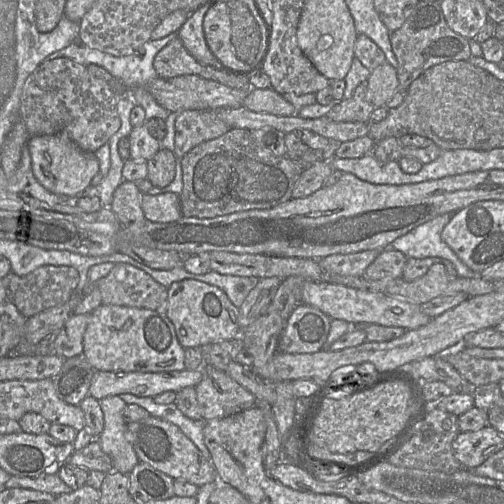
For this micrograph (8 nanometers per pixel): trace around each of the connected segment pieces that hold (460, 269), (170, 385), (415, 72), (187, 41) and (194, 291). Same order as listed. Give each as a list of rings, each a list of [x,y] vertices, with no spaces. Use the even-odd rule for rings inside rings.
[[[445,213],[423,223],[395,239],[389,245],[389,248],[402,252],[407,258],[444,258],[454,265],[459,277],[477,277],[478,274],[462,262],[457,254],[441,238],[442,230],[449,223],[452,216],[453,213]]]
[[[202,369],[127,373],[95,371],[91,379],[89,395],[99,401],[108,396],[126,393],[153,398],[166,391],[178,392],[186,387],[196,387],[202,376]]]
[[[419,1],[403,25],[390,33],[390,42],[398,63],[398,89],[402,91],[407,91],[410,84],[428,68],[446,61],[469,60],[472,56],[469,40],[448,26],[438,1]]]
[[[206,2],[192,12],[178,31],[187,51],[200,63],[219,69],[221,61],[210,50],[204,35],[203,21],[211,3]]]
[[[192,279],[174,282],[167,288],[166,316],[172,322],[177,340],[186,348],[200,348],[213,342],[231,340],[240,335],[238,308],[218,287]]]

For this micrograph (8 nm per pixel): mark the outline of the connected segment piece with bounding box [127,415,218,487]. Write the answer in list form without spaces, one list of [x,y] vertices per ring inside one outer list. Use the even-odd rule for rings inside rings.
[[[150,415],[127,424],[127,429],[129,441],[140,461],[160,470],[173,479],[183,479],[198,487],[218,480],[212,460],[207,460],[178,426]]]

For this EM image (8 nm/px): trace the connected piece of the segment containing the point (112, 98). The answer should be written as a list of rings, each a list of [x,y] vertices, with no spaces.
[[[67,57],[44,61],[26,79],[21,93],[20,118],[25,122],[30,136],[65,133],[82,150],[95,153],[121,127],[117,110],[119,96],[105,80],[93,75],[82,64]]]

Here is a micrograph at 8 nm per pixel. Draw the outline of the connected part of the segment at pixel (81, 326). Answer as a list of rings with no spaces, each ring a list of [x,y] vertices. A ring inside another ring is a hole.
[[[71,314],[53,343],[53,354],[64,359],[83,354],[83,336],[90,314]]]

